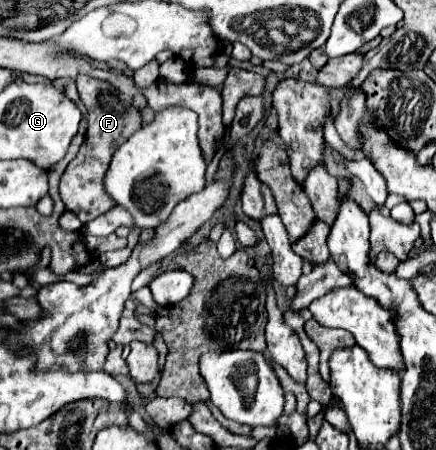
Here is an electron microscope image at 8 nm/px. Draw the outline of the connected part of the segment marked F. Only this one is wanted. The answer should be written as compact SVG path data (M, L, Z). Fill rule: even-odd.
M80 77L80 79L76 79L76 85L78 85L78 93L88 109L88 131L86 131L86 137L84 137L84 143L82 143L78 155L70 161L70 165L66 167L66 171L60 179L60 197L68 211L76 213L76 217L82 223L88 223L88 221L96 219L98 215L112 209L114 203L102 187L104 171L108 169L108 163L110 163L116 147L120 147L120 143L128 141L128 137L134 135L140 127L144 127L144 123L142 123L142 113L132 105L132 97L122 95L110 83L92 79L92 77Z

